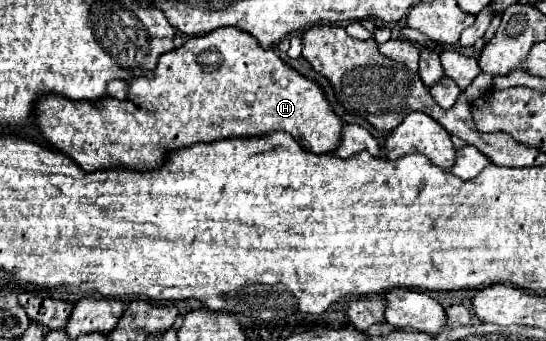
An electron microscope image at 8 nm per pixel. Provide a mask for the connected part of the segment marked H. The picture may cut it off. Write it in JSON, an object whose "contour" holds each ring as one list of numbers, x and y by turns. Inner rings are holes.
{"contour":[[218,28,214,32,208,32,206,36,190,38,184,46,166,52,164,56,160,56,160,62,152,74,130,82,128,100,116,100,108,96,90,104,82,100,74,102,62,100,60,96,48,96,46,100,42,100,42,104,38,104,36,122,46,140,68,154,86,172,108,168,150,172,154,168,160,168,172,150,186,148,196,142,212,142,222,138,254,138,278,130,288,132,304,150,312,154,332,154,340,146,340,136,344,128,344,122,332,110,318,82,290,68,284,60,278,58,272,48,262,48,258,40,254,40,254,36,238,28]]}

